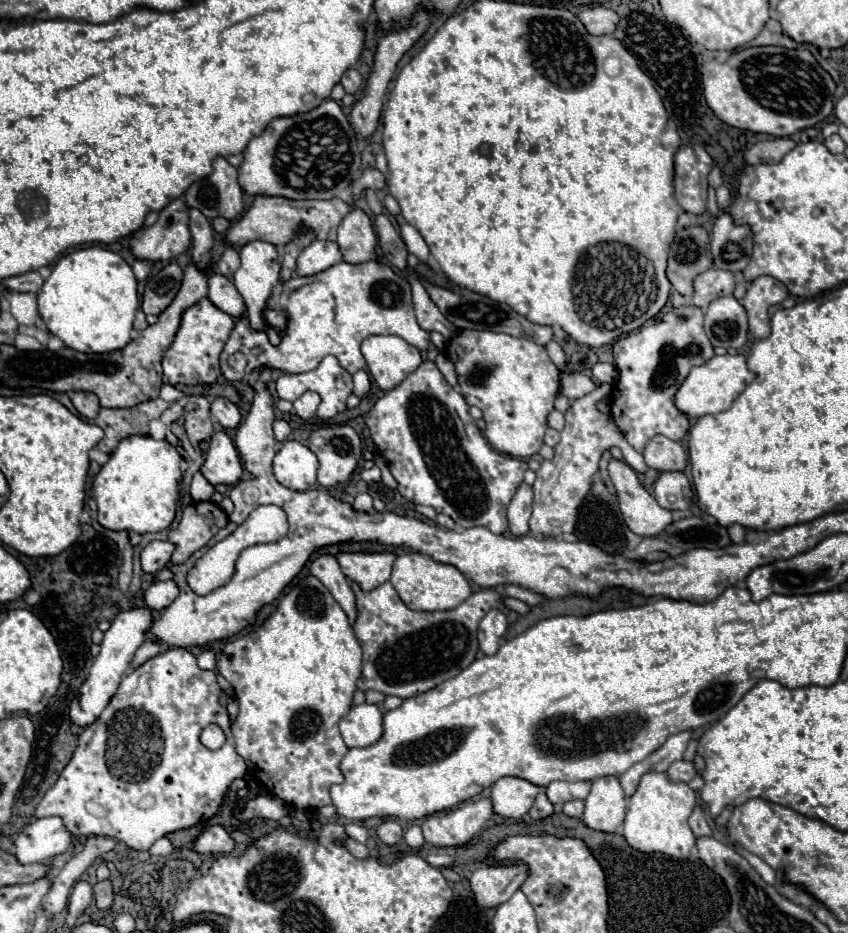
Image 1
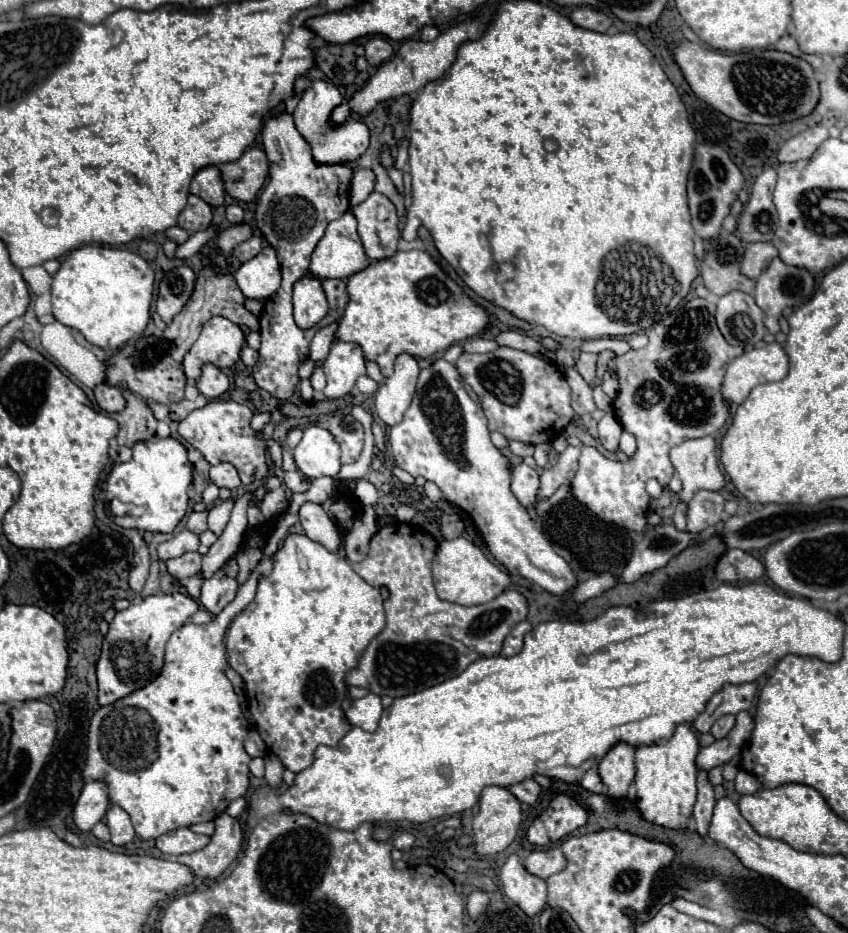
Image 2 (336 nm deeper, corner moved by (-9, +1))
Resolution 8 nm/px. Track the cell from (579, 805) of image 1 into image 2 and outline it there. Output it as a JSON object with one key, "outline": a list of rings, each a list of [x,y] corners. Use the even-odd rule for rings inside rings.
{"outline":[[[591,769],[591,771],[587,771],[587,773],[583,775],[581,785],[583,785],[587,791],[591,791],[591,793],[603,793],[603,791],[605,791],[605,785],[603,785],[603,781],[601,781],[601,777],[599,777],[599,773],[597,773],[595,769]]]}

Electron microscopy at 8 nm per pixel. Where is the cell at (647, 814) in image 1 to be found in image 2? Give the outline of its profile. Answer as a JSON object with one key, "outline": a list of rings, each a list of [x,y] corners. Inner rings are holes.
{"outline":[[[677,725],[675,735],[663,745],[639,745],[635,747],[635,785],[639,797],[639,809],[643,817],[651,823],[685,829],[687,817],[693,813],[695,797],[697,797],[697,767],[695,755],[699,751],[697,735],[687,725]]]}

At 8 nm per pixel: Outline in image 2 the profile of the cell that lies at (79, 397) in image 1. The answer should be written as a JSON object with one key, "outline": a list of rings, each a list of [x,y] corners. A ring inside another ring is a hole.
{"outline":[[[101,383],[101,385],[95,387],[95,399],[97,399],[99,407],[107,413],[123,411],[123,407],[127,405],[119,387],[113,387],[113,385],[107,385],[107,383]]]}

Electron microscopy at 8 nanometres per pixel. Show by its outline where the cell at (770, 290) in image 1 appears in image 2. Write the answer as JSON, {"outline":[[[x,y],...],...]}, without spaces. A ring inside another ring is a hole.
{"outline":[[[775,257],[771,261],[771,265],[757,277],[757,287],[755,287],[755,301],[765,311],[765,327],[771,333],[777,333],[779,317],[781,317],[783,309],[803,305],[813,295],[813,291],[815,291],[815,277],[807,269],[785,265],[779,257]]]}

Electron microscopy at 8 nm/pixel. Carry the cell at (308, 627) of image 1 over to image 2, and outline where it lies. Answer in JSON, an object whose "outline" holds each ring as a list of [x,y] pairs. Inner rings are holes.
{"outline":[[[289,533],[285,537],[283,545],[277,549],[277,553],[271,559],[273,559],[273,569],[271,569],[269,575],[259,577],[255,599],[229,625],[229,631],[227,631],[227,657],[229,657],[229,665],[245,681],[245,693],[247,693],[247,701],[249,701],[249,711],[251,711],[253,719],[257,721],[257,731],[261,733],[267,749],[273,751],[287,769],[291,769],[293,773],[299,773],[299,771],[303,771],[305,767],[309,767],[313,763],[313,753],[315,753],[317,745],[337,747],[339,739],[351,729],[351,725],[345,721],[345,715],[341,711],[341,703],[343,703],[345,691],[347,691],[345,689],[345,673],[357,667],[359,655],[367,649],[369,641],[375,635],[379,635],[379,631],[385,627],[385,611],[383,611],[383,597],[381,597],[379,589],[371,587],[367,581],[363,581],[353,571],[353,567],[349,565],[347,557],[345,557],[345,547],[339,547],[337,551],[327,551],[321,543],[315,543],[315,541],[307,539],[307,535]]]}

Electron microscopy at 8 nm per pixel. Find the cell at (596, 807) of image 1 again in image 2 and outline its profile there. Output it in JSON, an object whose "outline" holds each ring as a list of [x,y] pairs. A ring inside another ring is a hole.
{"outline":[[[617,743],[609,749],[609,753],[599,763],[599,775],[603,783],[609,787],[609,797],[625,797],[627,789],[635,777],[635,761],[633,761],[633,745]]]}

